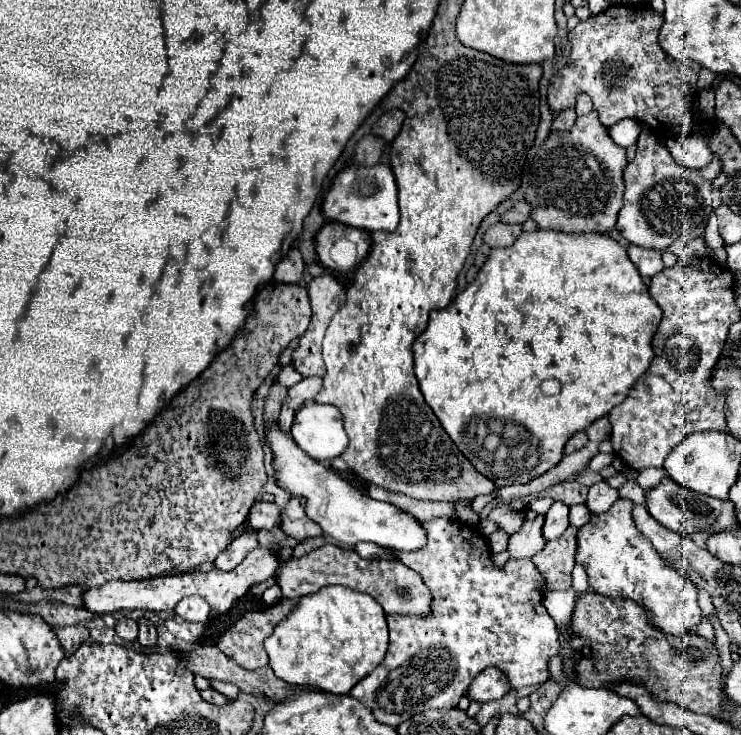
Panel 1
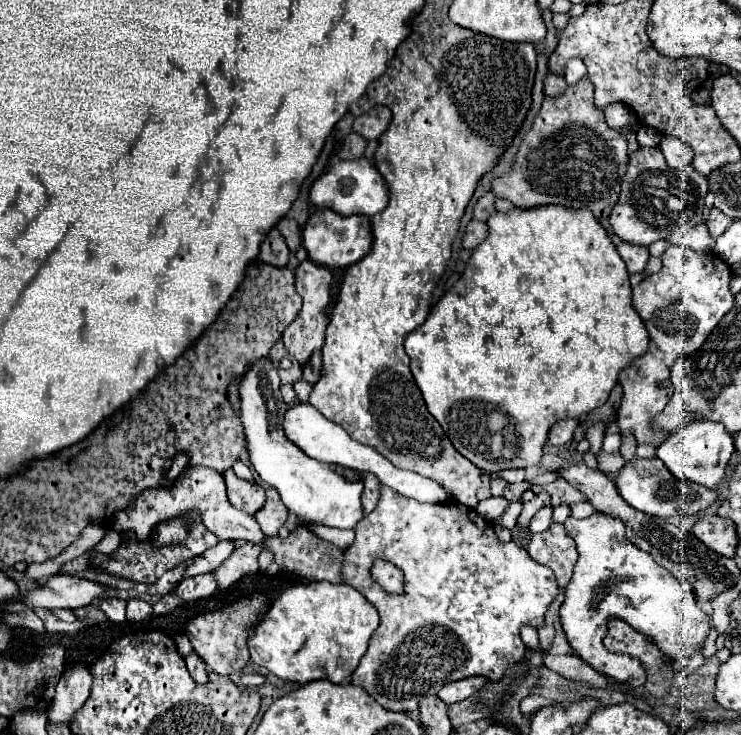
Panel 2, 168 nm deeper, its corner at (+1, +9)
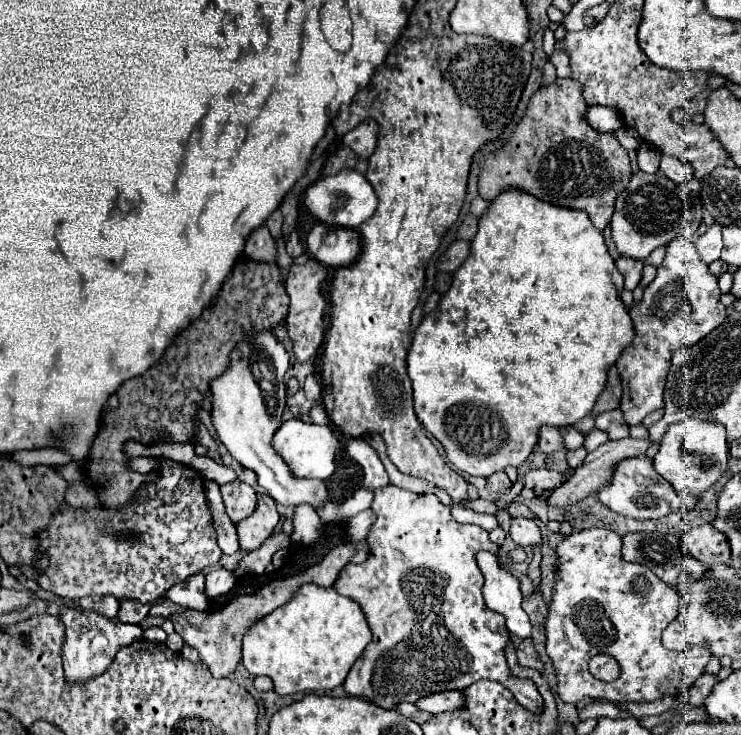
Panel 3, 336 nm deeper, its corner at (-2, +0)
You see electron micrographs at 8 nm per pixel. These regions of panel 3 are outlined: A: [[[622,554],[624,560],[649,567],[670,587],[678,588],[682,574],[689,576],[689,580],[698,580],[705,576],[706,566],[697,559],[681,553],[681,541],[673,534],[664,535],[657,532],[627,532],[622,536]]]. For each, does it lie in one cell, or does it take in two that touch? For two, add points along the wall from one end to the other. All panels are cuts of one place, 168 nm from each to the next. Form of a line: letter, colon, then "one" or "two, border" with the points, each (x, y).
A: one

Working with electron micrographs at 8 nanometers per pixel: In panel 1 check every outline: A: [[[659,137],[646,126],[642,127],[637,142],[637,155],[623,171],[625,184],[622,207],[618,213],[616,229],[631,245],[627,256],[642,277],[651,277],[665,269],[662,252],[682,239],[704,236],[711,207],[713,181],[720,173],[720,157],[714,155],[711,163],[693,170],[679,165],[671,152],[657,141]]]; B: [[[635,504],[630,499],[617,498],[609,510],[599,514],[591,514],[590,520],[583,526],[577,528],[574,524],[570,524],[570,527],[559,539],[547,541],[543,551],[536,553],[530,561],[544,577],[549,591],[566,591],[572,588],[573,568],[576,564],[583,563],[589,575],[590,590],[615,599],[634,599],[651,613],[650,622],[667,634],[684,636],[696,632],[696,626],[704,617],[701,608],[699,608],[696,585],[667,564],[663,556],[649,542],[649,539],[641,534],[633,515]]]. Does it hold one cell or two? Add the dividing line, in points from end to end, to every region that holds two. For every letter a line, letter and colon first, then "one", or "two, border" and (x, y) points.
A: two, border (631, 244), (638, 244), (646, 248), (655, 248), (662, 251)
B: two, border (578, 528), (576, 533), (576, 563)

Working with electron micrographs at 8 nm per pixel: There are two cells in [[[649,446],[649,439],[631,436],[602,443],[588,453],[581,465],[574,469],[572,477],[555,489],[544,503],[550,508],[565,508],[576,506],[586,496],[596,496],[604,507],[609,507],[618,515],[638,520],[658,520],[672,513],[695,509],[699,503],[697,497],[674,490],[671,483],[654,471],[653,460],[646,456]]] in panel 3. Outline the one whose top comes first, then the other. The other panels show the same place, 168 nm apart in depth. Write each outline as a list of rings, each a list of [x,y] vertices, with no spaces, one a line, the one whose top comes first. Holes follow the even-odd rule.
[[[631,436],[602,443],[594,451],[588,453],[581,465],[574,469],[575,473],[573,473],[572,477],[564,485],[560,485],[558,489],[555,489],[544,500],[544,503],[550,508],[565,508],[576,506],[576,503],[586,499],[586,496],[596,496],[598,491],[611,484],[617,464],[624,462],[625,459],[646,455],[649,446],[651,446],[649,439],[633,438]]]
[[[646,455],[625,459],[617,464],[611,484],[598,491],[596,497],[604,507],[609,507],[618,515],[638,520],[658,520],[679,511],[692,511],[699,503],[697,497],[674,490],[671,483],[654,471],[653,460]]]

